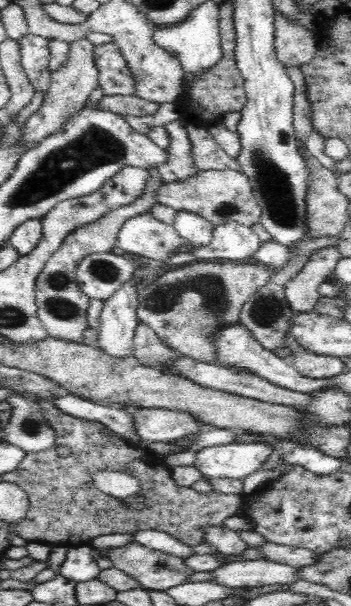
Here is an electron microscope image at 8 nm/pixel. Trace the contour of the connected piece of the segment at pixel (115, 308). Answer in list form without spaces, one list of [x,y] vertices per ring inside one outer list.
[[[130,280],[104,302],[96,344],[109,356],[126,358],[133,354],[132,340],[139,324],[136,314],[139,291]]]

